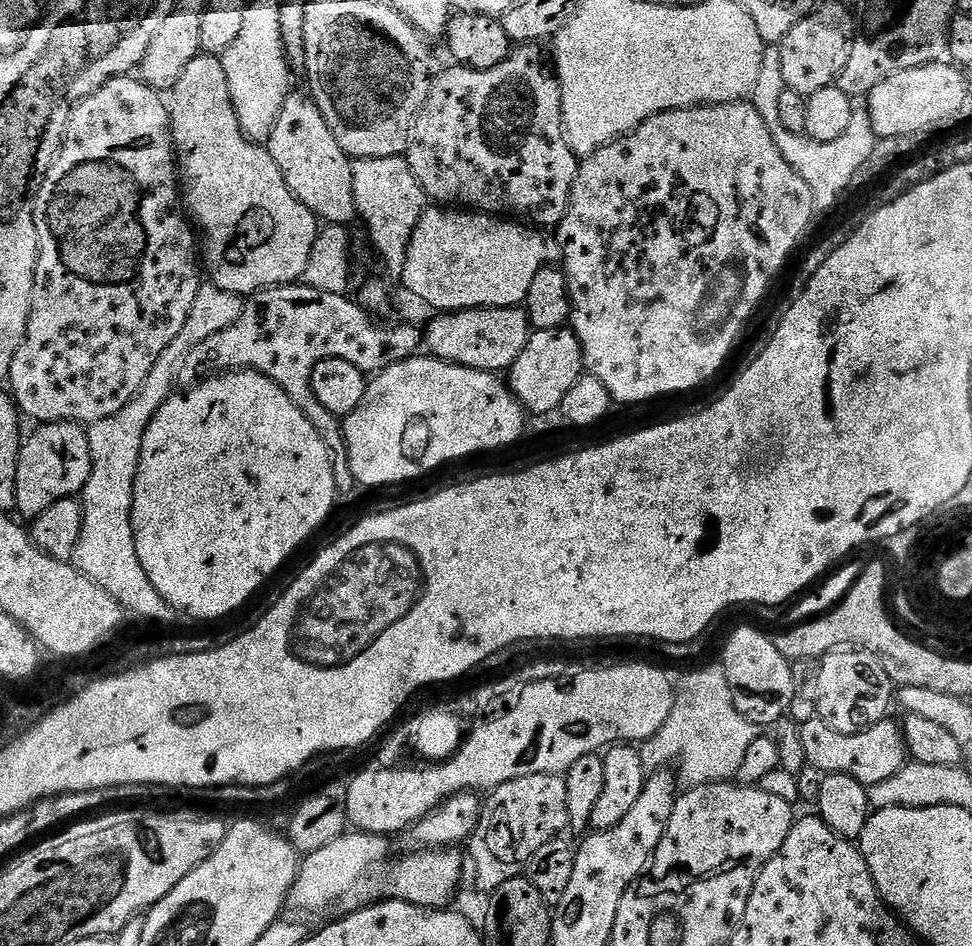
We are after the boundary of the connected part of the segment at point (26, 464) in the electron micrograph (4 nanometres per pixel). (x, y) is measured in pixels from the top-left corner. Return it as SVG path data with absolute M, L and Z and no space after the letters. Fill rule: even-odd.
M53 420L51 424L40 424L32 437L20 446L18 458L18 498L16 512L21 517L40 516L54 502L79 497L90 478L92 459L87 431L79 424L68 420Z

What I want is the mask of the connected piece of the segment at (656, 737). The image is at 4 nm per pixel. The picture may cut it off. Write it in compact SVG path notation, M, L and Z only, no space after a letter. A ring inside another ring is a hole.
M716 662L696 670L685 676L675 694L670 718L662 730L643 741L640 748L645 765L660 770L680 760L674 771L685 789L731 781L742 766L742 758L746 758L746 750L750 750L750 742L756 740L758 728L736 708L725 670Z

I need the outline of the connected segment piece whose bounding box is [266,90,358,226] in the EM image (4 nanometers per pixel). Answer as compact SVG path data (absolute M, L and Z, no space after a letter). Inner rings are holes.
M299 90L293 91L282 106L282 114L278 114L278 122L274 122L274 130L266 145L270 158L282 170L282 178L286 178L286 186L315 214L317 221L328 226L347 226L357 219L356 199L354 198L353 161L338 146L334 134L330 134L330 126L326 126L326 118L322 118L322 110L312 101L311 95Z

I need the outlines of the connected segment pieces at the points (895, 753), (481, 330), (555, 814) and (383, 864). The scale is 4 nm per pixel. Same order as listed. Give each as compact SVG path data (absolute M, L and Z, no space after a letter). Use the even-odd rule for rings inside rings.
M817 718L800 725L800 733L802 746L806 749L806 762L810 766L825 774L850 774L850 778L866 786L894 778L910 756L903 727L897 722L895 724L892 718L880 720L858 734L838 734L838 730L830 730L826 722Z
M467 308L461 312L440 314L426 328L426 348L435 359L447 360L483 372L507 373L508 369L526 350L530 335L527 311L514 308Z
M526 774L526 778L514 778L491 789L488 798L486 806L481 807L478 826L466 844L470 868L476 871L476 884L484 894L491 894L502 882L521 875L530 858L568 828L563 775Z
M346 830L322 850L307 853L299 861L296 881L288 895L287 907L312 916L339 918L378 904L382 900L405 900L423 908L448 908L460 884L460 871L466 860L455 847L412 850L400 861L392 860L388 836L373 836L359 830Z

